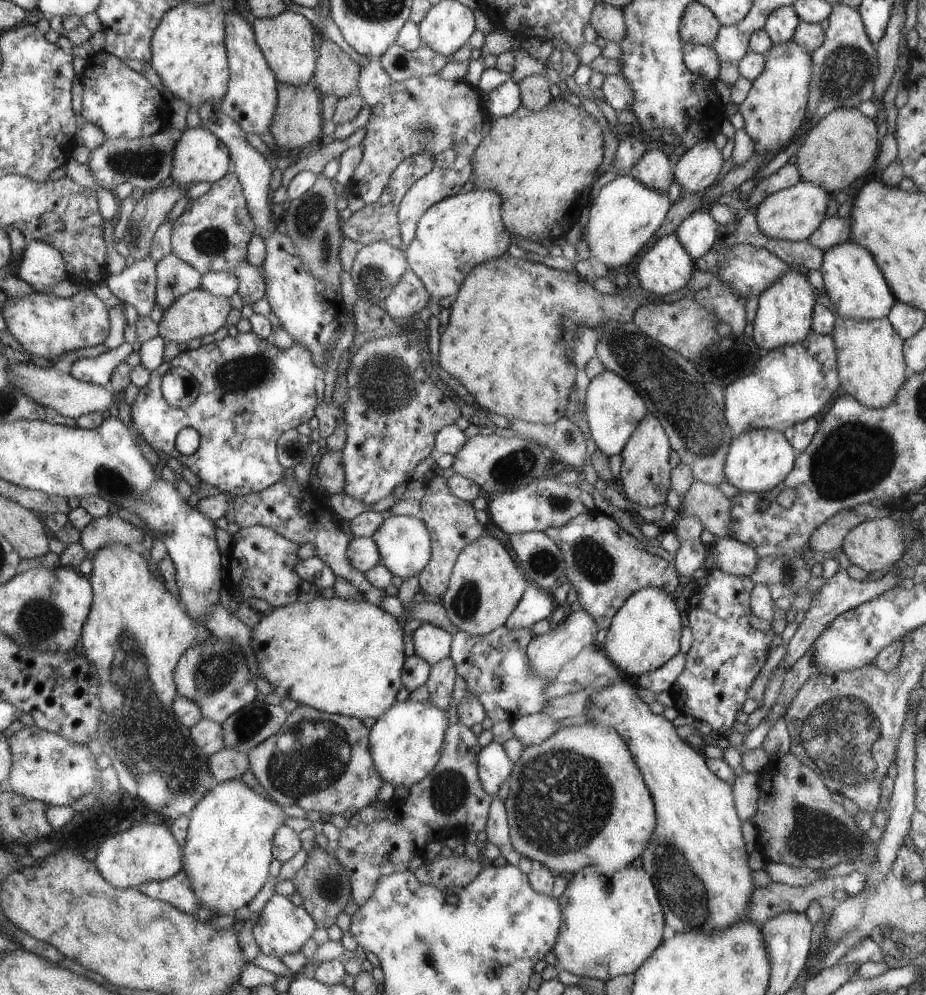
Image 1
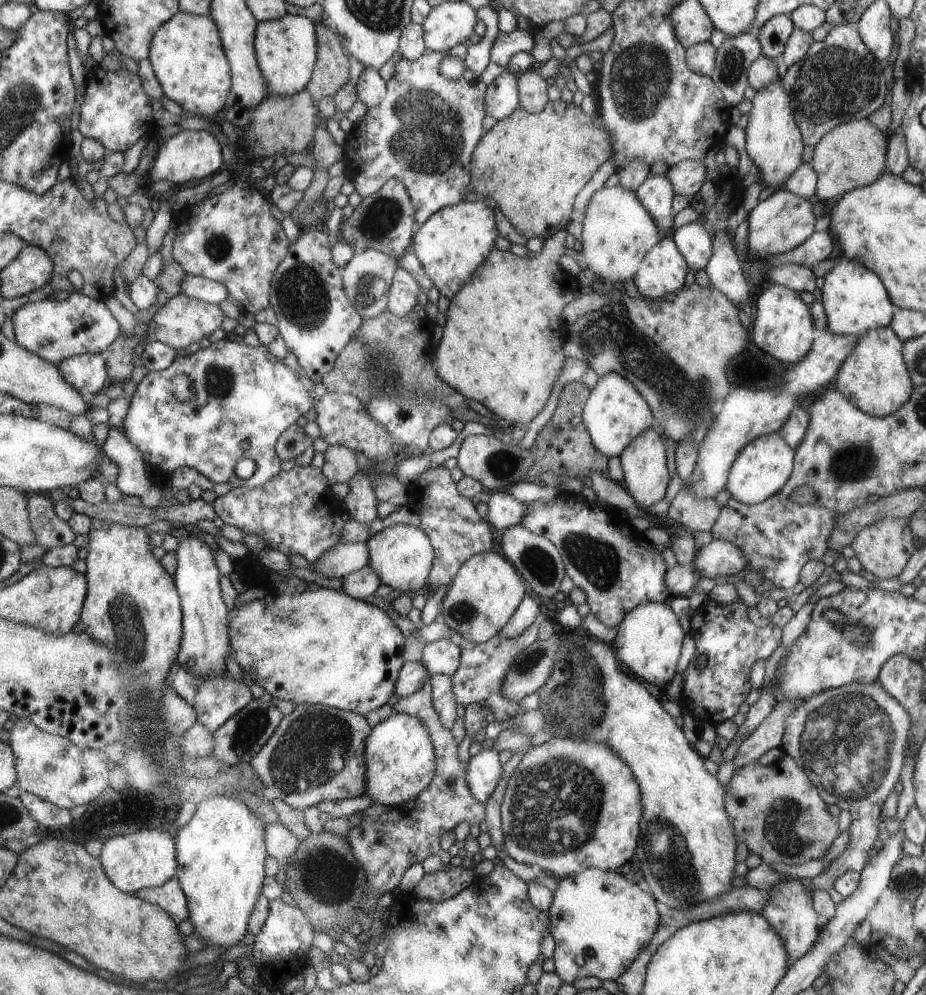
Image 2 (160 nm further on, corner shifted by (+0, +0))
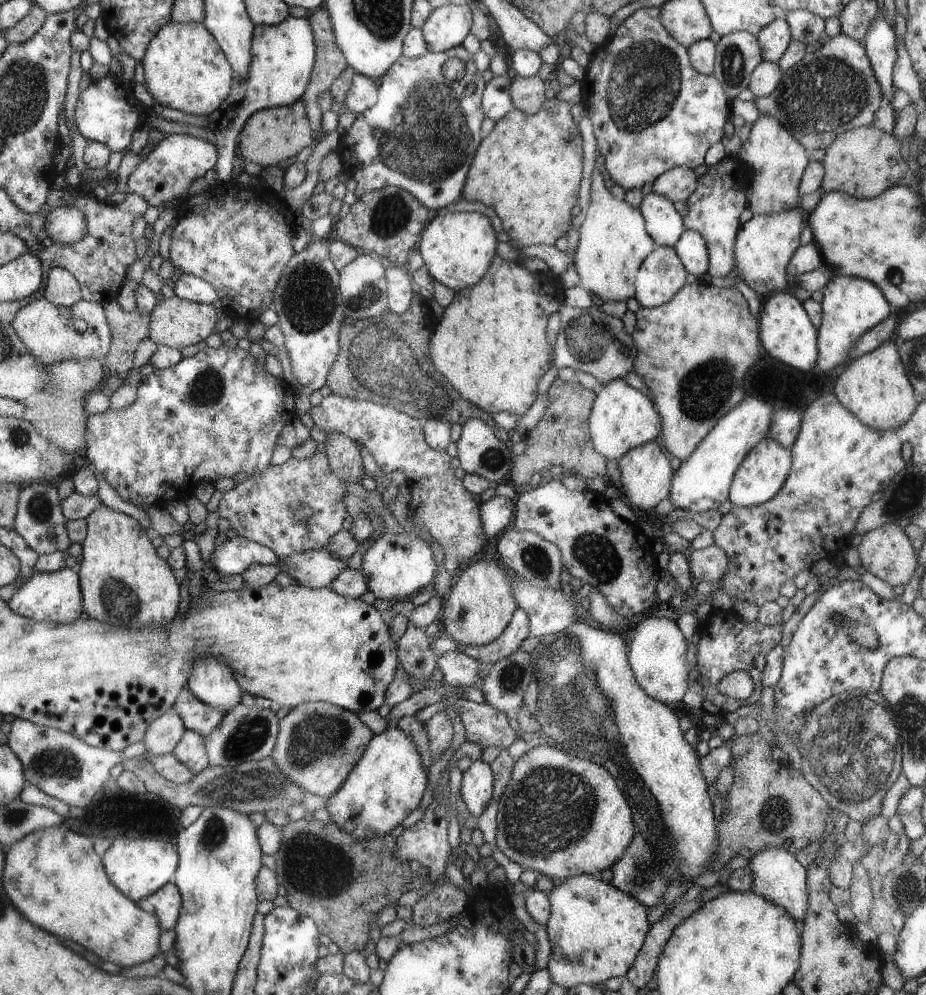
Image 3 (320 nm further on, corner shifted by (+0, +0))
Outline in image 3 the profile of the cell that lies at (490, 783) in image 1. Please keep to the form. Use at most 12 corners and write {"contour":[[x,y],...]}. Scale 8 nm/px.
{"contour":[[480,759],[462,773],[467,812],[482,815],[493,795],[494,772]]}

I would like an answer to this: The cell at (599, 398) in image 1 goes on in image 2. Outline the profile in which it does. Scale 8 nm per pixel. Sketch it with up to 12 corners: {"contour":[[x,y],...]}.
{"contour":[[598,377],[582,408],[591,444],[619,457],[655,422],[626,377]]}

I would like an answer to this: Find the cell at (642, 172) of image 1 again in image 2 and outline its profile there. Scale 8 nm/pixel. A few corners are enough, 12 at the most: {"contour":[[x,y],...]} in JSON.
{"contour":[[665,175],[646,178],[634,192],[657,224],[674,223],[674,195]]}

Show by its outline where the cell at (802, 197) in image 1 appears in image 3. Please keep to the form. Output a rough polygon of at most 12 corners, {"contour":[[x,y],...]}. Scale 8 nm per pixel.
{"contour":[[807,213],[753,215],[733,270],[760,298],[793,295],[786,266]]}

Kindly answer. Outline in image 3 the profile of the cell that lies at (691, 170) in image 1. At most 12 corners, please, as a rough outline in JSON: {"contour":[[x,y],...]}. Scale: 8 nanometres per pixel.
{"contour":[[673,167],[652,183],[652,192],[685,202],[697,186],[691,169]]}

